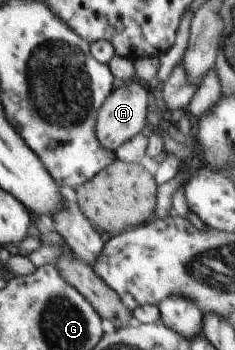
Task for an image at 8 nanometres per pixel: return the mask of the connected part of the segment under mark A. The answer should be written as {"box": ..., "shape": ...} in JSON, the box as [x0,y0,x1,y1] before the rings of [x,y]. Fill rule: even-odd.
{"box":[96,80,148,152],"shape":[[[137,80],[127,82],[126,86],[120,86],[112,90],[112,94],[100,106],[96,116],[96,138],[100,146],[108,152],[115,152],[124,142],[134,138],[136,134],[141,133],[146,126],[146,113],[148,112],[148,88],[141,86]]]}

